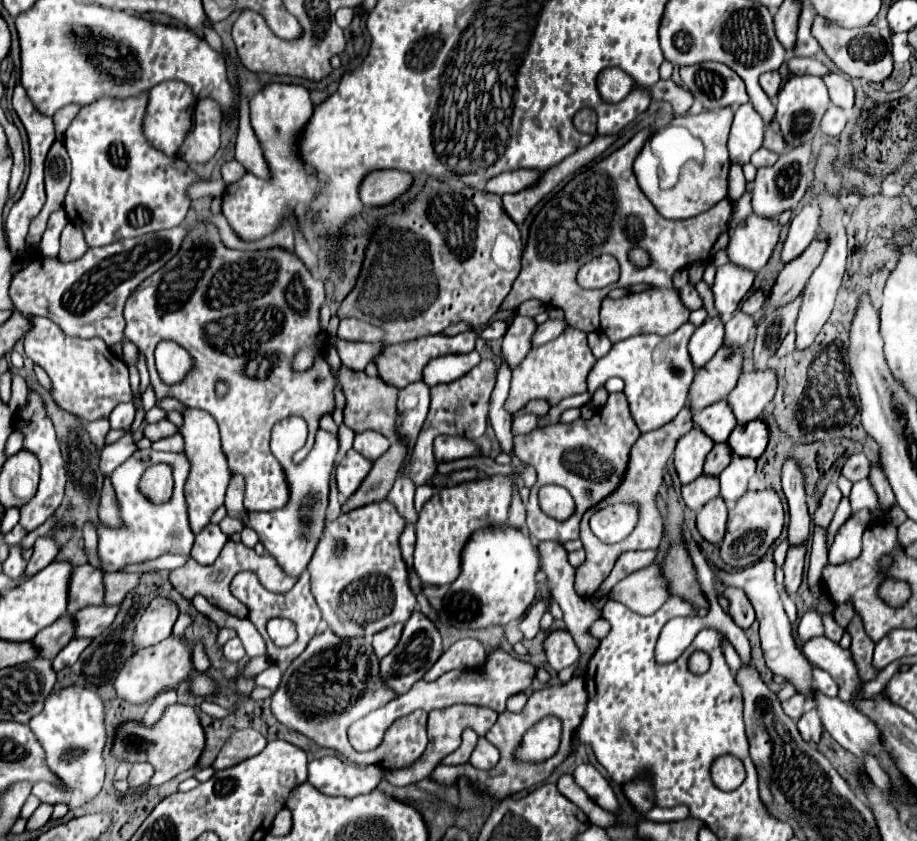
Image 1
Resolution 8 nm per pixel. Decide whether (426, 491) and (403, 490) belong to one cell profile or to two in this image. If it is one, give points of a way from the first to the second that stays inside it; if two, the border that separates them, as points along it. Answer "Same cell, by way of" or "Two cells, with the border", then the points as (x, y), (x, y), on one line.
Two cells, with the border (416, 487), (414, 493), (414, 505), (415, 510), (417, 510), (417, 512)

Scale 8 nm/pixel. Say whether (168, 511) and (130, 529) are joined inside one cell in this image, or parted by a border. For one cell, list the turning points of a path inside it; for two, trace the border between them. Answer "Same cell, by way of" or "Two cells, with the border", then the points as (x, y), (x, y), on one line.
Same cell, by way of (149, 516)

